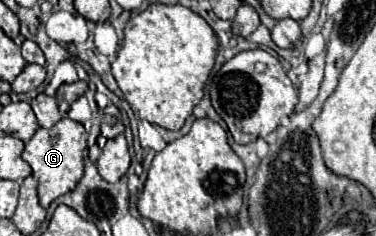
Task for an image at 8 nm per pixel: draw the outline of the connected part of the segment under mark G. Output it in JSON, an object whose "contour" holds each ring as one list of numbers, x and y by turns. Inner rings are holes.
{"contour":[[60,119,50,129,38,129,34,137,26,143,22,151,22,159,30,163,32,175,38,179,38,197,40,205,48,207,56,197,70,193,74,185,82,179,82,167,84,167,84,153,86,153,86,139,88,133,82,127,82,123,72,119]]}

